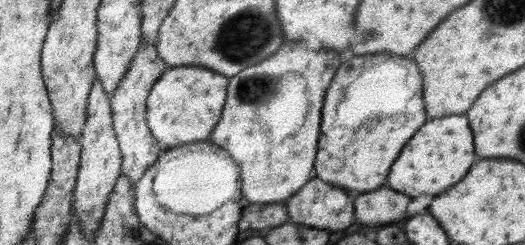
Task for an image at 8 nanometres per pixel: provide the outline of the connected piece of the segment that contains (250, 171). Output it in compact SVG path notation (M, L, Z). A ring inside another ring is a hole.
M290 41L284 43L280 51L276 51L264 63L248 67L232 79L228 89L228 107L224 109L224 119L216 125L216 131L212 133L210 141L232 153L232 157L236 159L242 171L244 197L248 197L252 203L276 203L276 199L278 201L290 199L310 181L316 163L316 153L318 153L324 97L340 65L342 65L340 55L334 51L312 51L302 43ZM290 71L300 71L302 75L306 75L308 91L312 91L306 93L310 99L310 107L306 115L306 125L294 137L286 137L286 141L276 147L274 143L270 143L266 133L262 133L254 109L256 105L262 103L262 99L272 98L280 79ZM256 91L264 91L264 93L256 93Z

